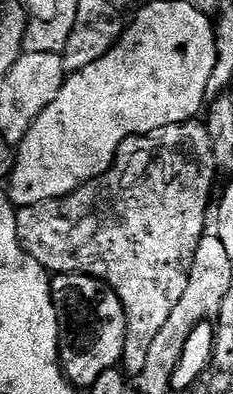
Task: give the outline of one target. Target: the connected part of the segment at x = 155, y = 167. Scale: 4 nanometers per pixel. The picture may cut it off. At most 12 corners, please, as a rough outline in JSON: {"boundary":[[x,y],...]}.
{"boundary":[[200,120],[16,210],[50,274],[110,285],[140,375],[207,233]]}

